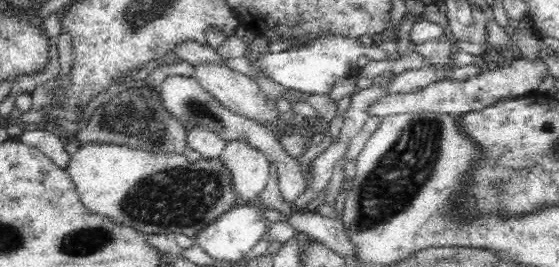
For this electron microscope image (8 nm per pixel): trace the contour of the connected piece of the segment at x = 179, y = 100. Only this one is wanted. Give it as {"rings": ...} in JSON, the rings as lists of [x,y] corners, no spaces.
{"rings":[[[182,75],[168,76],[161,83],[160,88],[159,98],[161,99],[162,109],[178,123],[184,125],[186,129],[199,127],[199,129],[204,131],[211,131],[225,144],[230,143],[230,141],[241,141],[249,145],[249,147],[257,149],[265,157],[269,167],[274,167],[276,179],[278,180],[278,189],[286,203],[294,203],[300,193],[305,190],[305,183],[298,161],[284,153],[274,134],[263,125],[240,114],[235,114],[232,110],[224,107],[194,77],[189,78]]]}

